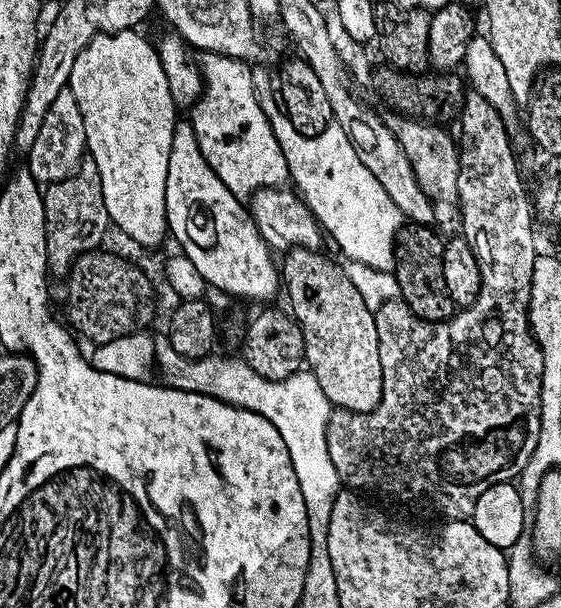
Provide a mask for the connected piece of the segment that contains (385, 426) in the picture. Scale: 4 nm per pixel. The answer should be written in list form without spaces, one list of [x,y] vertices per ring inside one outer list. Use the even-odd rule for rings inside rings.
[[[472,92],[467,95],[463,110],[459,111],[458,123],[464,129],[468,142],[472,147],[468,150],[468,158],[461,161],[460,175],[456,185],[458,207],[460,214],[472,226],[484,226],[484,254],[482,250],[483,265],[480,268],[482,288],[478,292],[478,300],[467,308],[461,309],[455,316],[447,318],[444,322],[427,322],[422,320],[400,298],[390,299],[375,310],[376,326],[378,327],[378,352],[382,360],[382,396],[380,403],[370,412],[359,414],[353,410],[333,409],[328,418],[326,428],[326,444],[330,452],[330,461],[338,472],[341,483],[352,481],[355,489],[368,494],[385,494],[388,498],[401,498],[404,502],[412,502],[415,498],[425,498],[436,510],[441,510],[448,520],[464,520],[473,513],[476,498],[486,492],[491,485],[499,482],[512,482],[519,479],[527,461],[530,460],[532,448],[538,444],[540,416],[540,393],[542,393],[542,372],[544,371],[544,357],[540,345],[532,335],[532,325],[528,322],[528,305],[532,295],[532,277],[534,264],[538,257],[536,250],[536,234],[532,231],[534,223],[534,202],[530,197],[530,190],[524,187],[524,178],[520,175],[520,166],[516,163],[516,154],[512,151],[512,142],[508,139],[509,127],[504,121],[504,115],[499,114],[492,103],[487,102],[481,94]],[[380,470],[380,482],[365,482],[368,474],[376,474]]]

